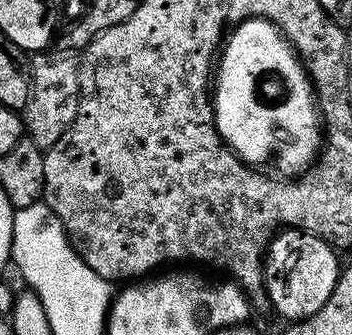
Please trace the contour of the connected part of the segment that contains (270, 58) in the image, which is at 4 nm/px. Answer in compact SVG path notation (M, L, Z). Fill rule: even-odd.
M260 17L243 21L227 34L214 69L214 120L216 130L237 153L276 153L277 174L292 179L304 172L317 160L322 149L322 122L314 96L314 86L295 49L288 44L280 30ZM263 73L277 73L284 80L284 98L277 105L267 105L256 94L256 84Z

